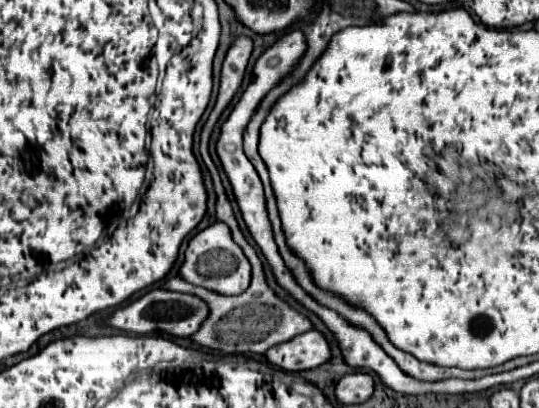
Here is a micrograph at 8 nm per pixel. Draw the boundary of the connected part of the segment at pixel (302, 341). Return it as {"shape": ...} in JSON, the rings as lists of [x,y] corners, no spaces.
{"shape":[[[311,329],[287,343],[275,345],[265,355],[269,363],[285,371],[305,371],[327,363],[331,359],[331,345],[321,331]]]}

